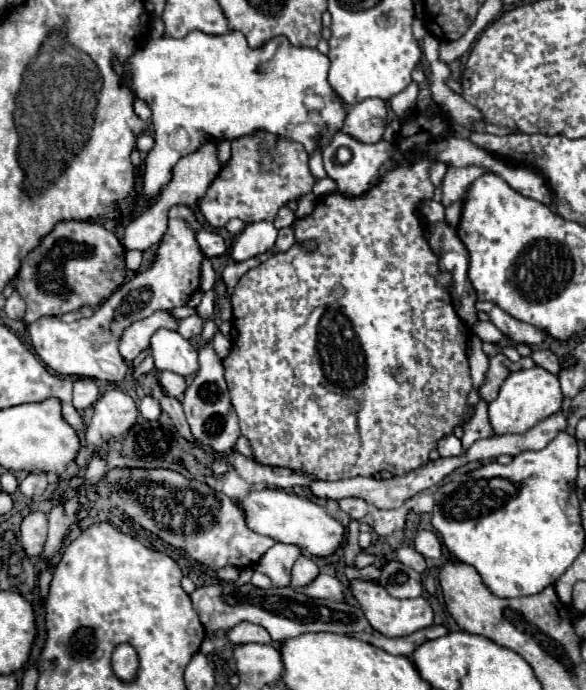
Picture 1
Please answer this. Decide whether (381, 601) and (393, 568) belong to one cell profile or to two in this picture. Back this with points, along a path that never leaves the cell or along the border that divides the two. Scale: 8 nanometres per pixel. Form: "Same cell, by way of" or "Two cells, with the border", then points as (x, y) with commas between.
Two cells, with the border (378, 582), (392, 597), (395, 597), (396, 599), (415, 599), (416, 597), (421, 597), (425, 595)

